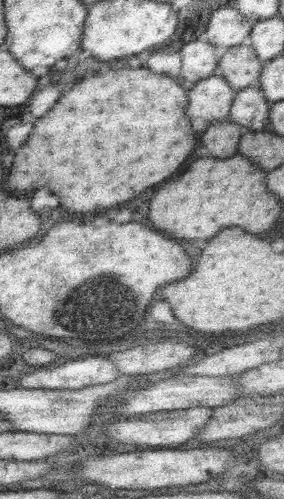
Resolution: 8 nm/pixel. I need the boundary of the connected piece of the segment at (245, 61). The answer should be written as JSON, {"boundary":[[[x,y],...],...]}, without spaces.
{"boundary":[[[249,43],[228,48],[218,60],[215,76],[222,76],[236,91],[249,87],[259,88],[264,62],[257,58]]]}

